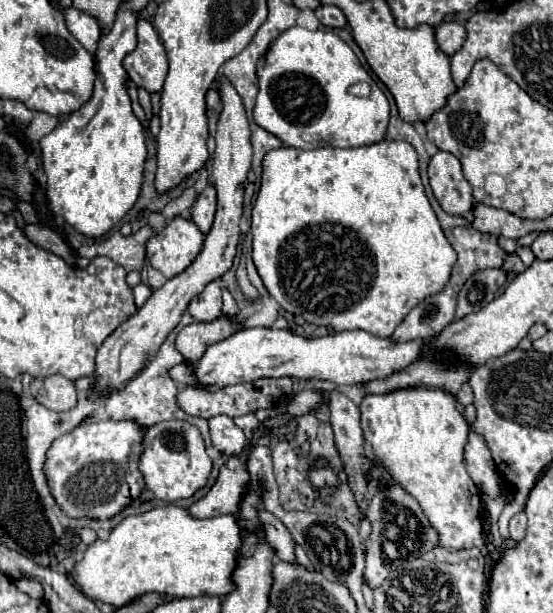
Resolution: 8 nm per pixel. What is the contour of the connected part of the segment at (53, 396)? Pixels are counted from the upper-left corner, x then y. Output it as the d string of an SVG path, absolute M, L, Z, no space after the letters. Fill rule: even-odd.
M61 374L55 376L47 376L47 378L37 378L31 382L31 396L47 406L49 410L55 412L65 412L71 410L77 404L77 392L75 392L75 384L71 380L67 380Z

